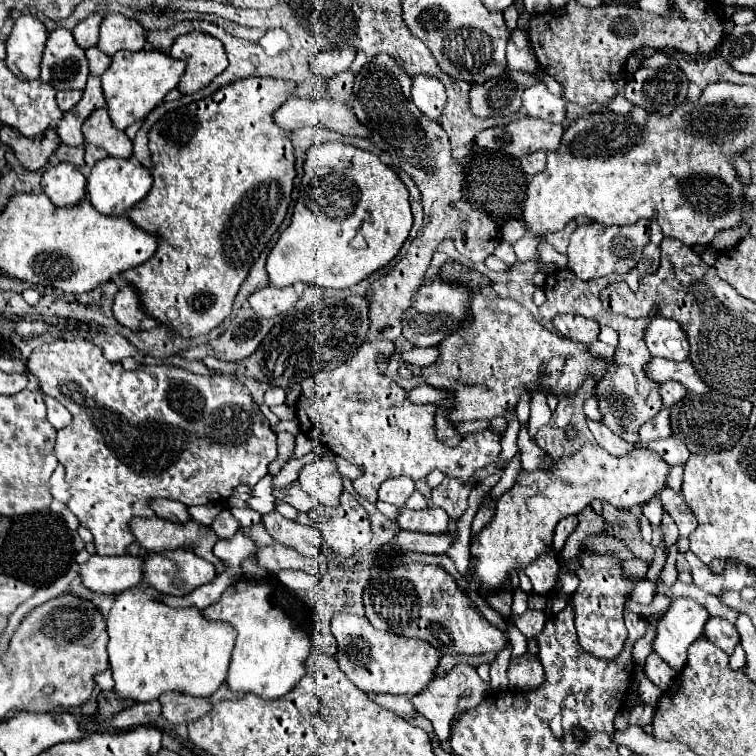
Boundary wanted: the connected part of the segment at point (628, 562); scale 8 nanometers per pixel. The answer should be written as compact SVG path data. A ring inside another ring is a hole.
M621 559L621 563L623 563L623 575L629 577L629 581L633 579L635 583L639 583L639 579L647 577L649 565L645 561L639 561L639 559Z

